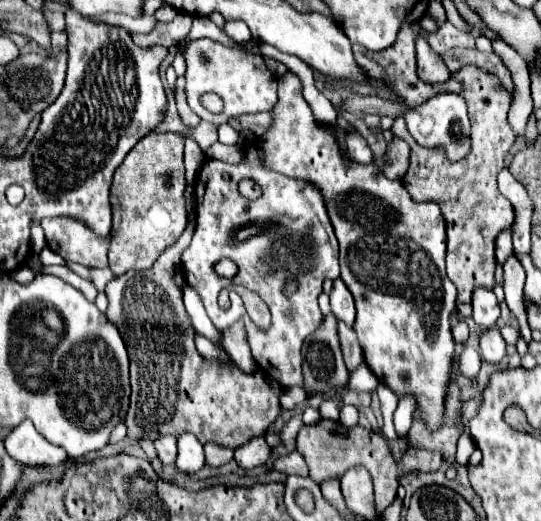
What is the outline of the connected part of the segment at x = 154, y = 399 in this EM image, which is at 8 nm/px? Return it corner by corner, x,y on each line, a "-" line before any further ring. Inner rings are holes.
186,185
186,205
188,205
188,229
182,233
180,241
176,245
168,247
156,263
146,269
146,271
128,271
120,277
114,277
106,285
106,295
108,295
108,311
106,317
116,323
126,349
130,357
130,385
132,385
132,395
130,395
130,409
126,415
126,427
128,427
128,439
132,443
138,443
140,439
156,439
158,435
182,435
182,433
192,433
200,443
218,443
230,449
236,449
238,445
244,445
246,441
264,435
266,429
276,421
280,415
280,385
276,381
272,383
266,373
256,371
252,375
242,373
238,367
222,367
216,363
206,361
194,345
196,331
190,323
188,313
184,311
182,303
182,289
174,283
174,269
180,263
180,257
184,249
190,245
192,239
192,229
194,229
194,199
192,199
194,189

